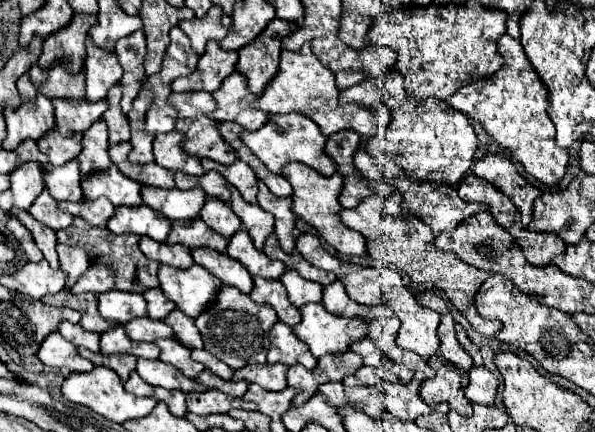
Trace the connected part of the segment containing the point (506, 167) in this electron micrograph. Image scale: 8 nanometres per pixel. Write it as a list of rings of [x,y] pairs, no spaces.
[[[495,153],[495,155],[485,155],[481,161],[475,163],[473,173],[487,183],[495,185],[505,197],[513,201],[513,205],[519,209],[523,227],[531,221],[533,215],[533,201],[541,195],[541,191],[533,185],[527,183],[525,177],[517,171],[517,165],[509,161],[507,155]]]

